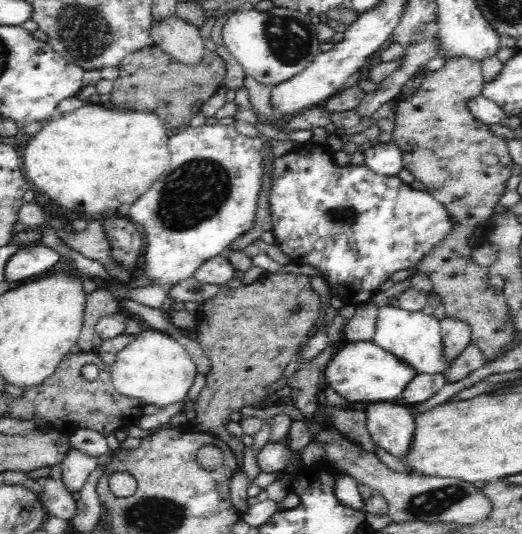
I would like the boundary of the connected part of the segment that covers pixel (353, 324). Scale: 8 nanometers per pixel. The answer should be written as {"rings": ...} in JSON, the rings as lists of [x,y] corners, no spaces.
{"rings":[[[371,300],[361,303],[355,309],[353,317],[345,322],[342,331],[344,342],[370,341],[375,333],[375,319],[378,305]]]}

